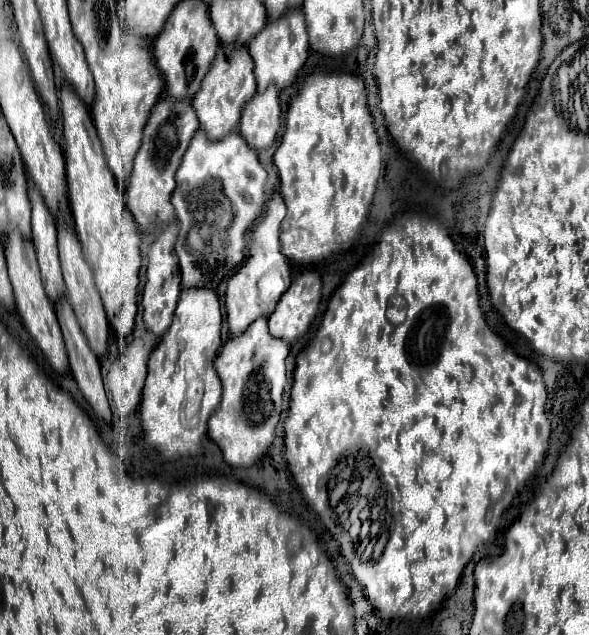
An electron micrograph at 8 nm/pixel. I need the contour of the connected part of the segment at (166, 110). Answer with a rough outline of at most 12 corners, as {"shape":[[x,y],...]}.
{"shape":[[161,97],[125,187],[143,231],[175,219],[175,171],[197,129],[191,99]]}

